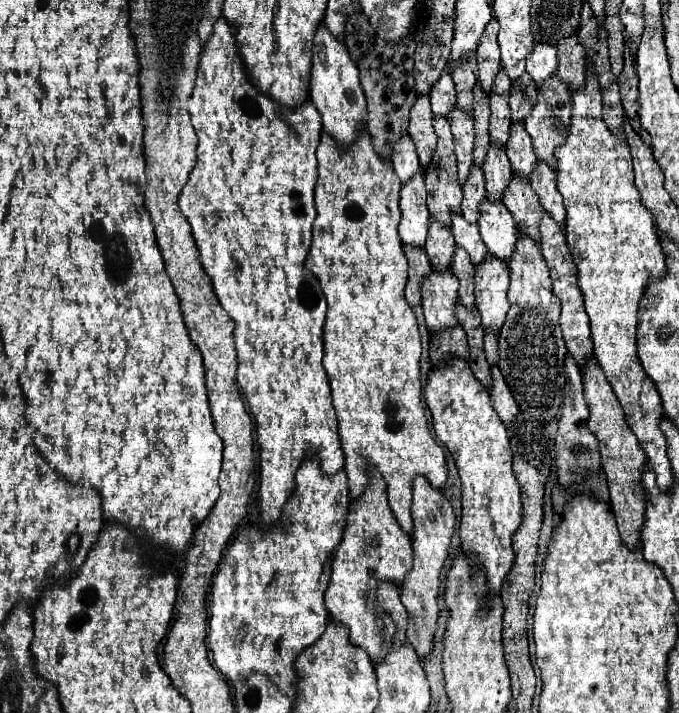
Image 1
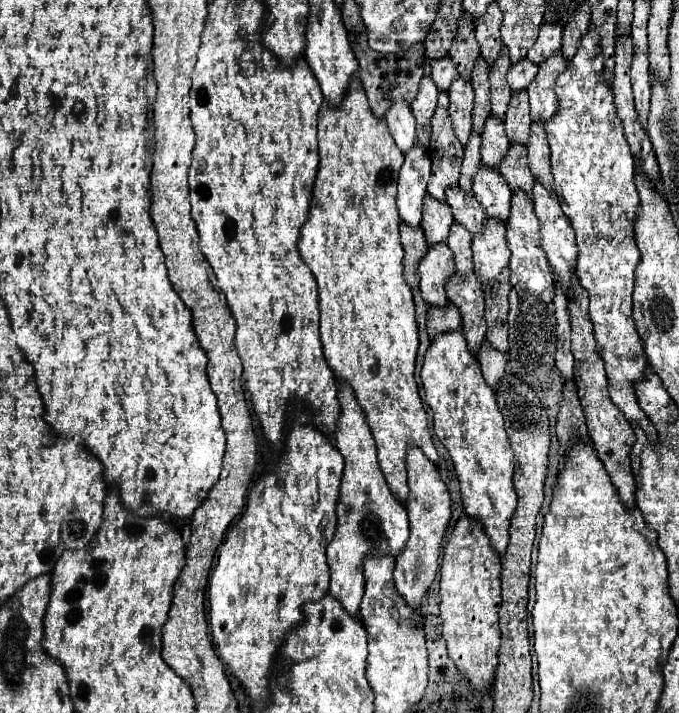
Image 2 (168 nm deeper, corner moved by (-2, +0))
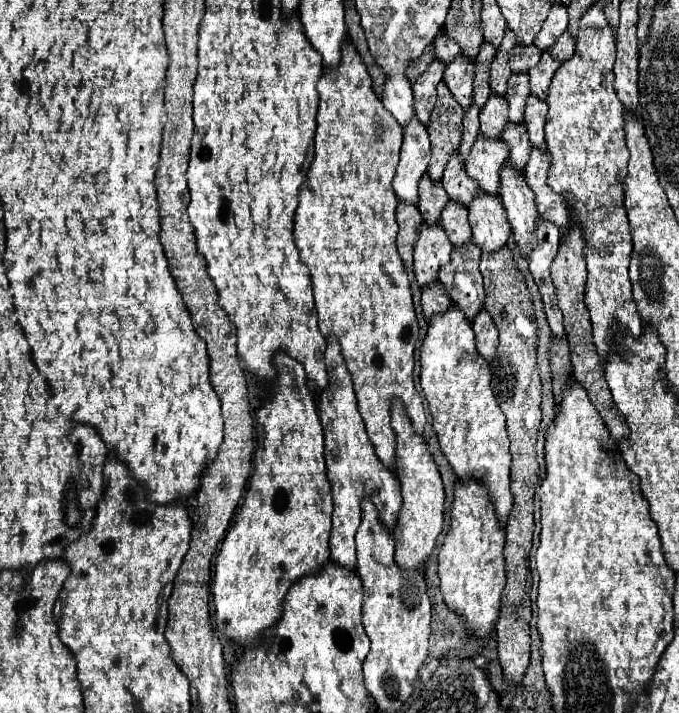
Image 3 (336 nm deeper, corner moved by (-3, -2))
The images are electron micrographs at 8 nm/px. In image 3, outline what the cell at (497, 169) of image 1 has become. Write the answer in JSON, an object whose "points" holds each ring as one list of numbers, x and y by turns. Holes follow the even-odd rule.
{"points":[[491,93,487,103,481,107,481,133,485,137,499,137,503,127,507,125,507,99,503,95,497,95,497,93]]}

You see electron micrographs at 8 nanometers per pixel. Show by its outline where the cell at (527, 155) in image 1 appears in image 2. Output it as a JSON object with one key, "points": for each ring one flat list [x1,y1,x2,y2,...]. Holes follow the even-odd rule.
{"points":[[524,91,524,93,518,93,518,95,512,95,510,107,508,107,508,111,506,111,504,125,506,125,506,135,508,135,508,141,510,141,510,143,528,145,532,119,530,119,528,93,526,93,526,91]]}

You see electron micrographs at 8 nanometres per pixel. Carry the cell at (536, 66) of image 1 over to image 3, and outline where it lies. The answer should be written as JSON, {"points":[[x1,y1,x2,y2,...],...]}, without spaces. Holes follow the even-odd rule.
{"points":[[555,3,551,7,551,11,549,11,549,15,547,15,543,27,541,27,541,31,539,31,539,35,535,37,535,47,539,51,551,47,555,43,555,39,559,35,563,35,565,29,567,29,567,7,563,3,559,3,559,5]]}

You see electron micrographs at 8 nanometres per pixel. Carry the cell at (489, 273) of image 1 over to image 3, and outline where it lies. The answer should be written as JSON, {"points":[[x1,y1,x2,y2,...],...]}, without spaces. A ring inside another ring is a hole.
{"points":[[481,189,469,203,469,223,473,229,473,241,487,253,501,249,511,235,507,213,499,195,489,195]]}

